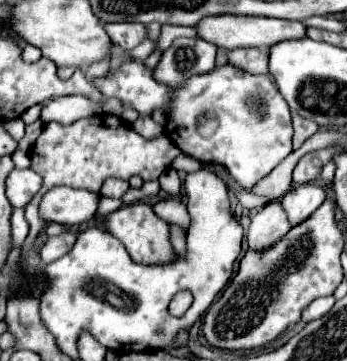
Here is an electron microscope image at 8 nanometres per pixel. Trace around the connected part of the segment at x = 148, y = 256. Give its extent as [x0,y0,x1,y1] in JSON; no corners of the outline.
[103,203,177,265]

